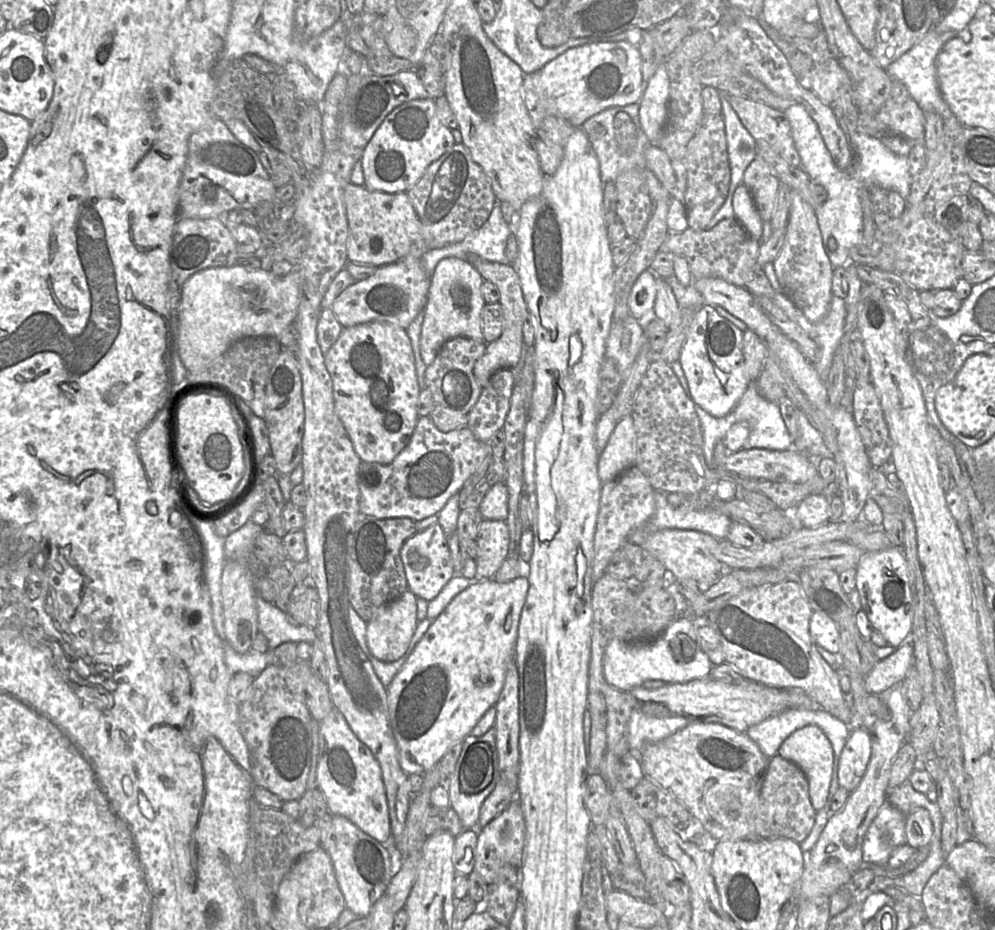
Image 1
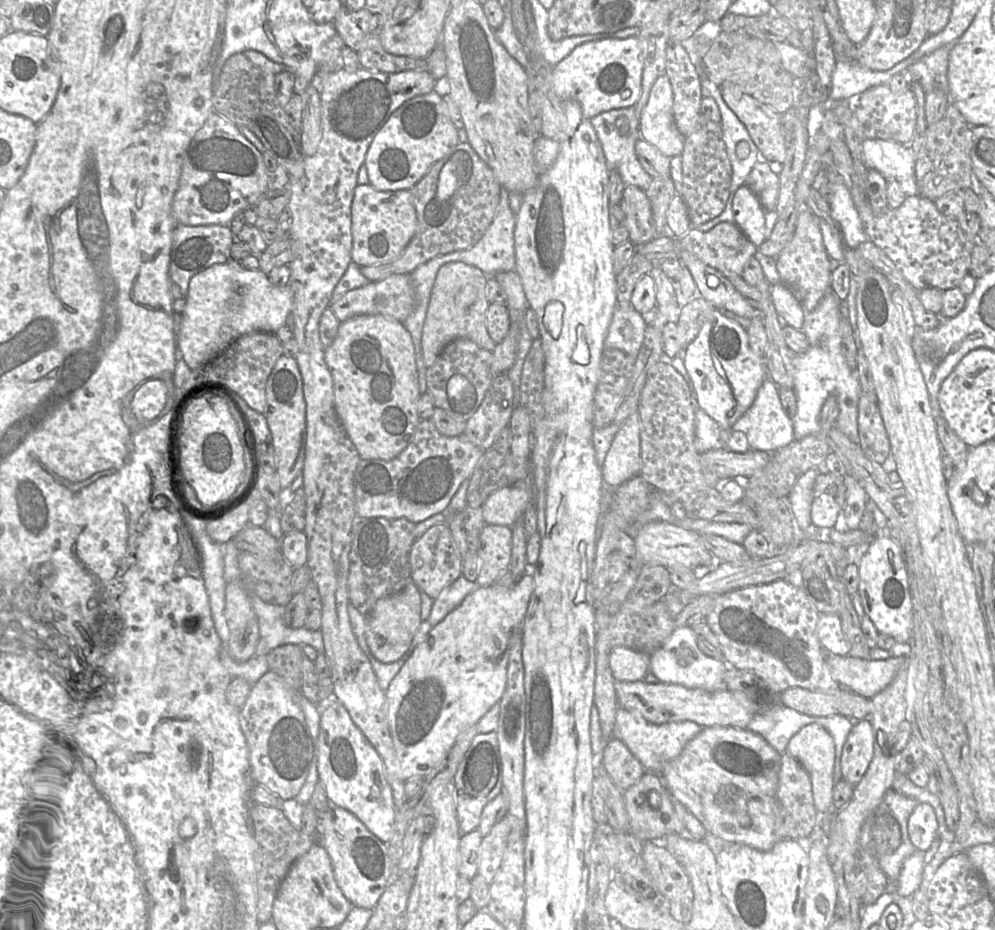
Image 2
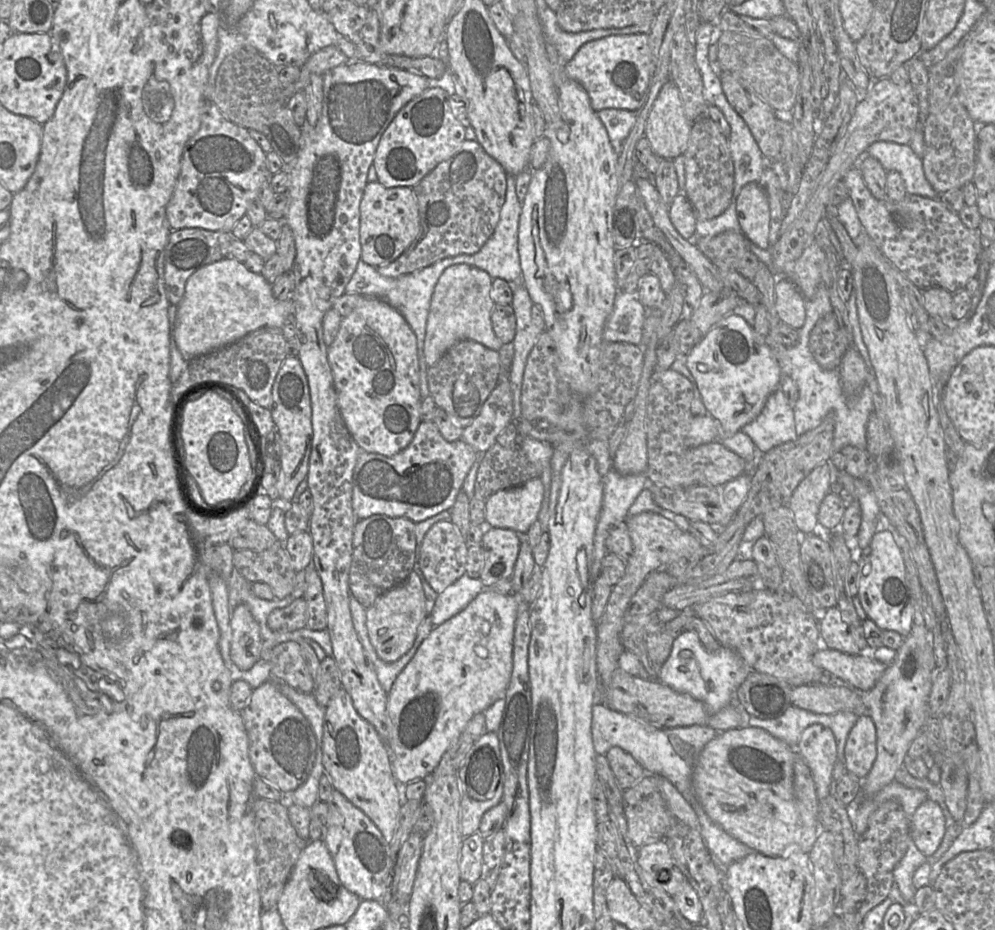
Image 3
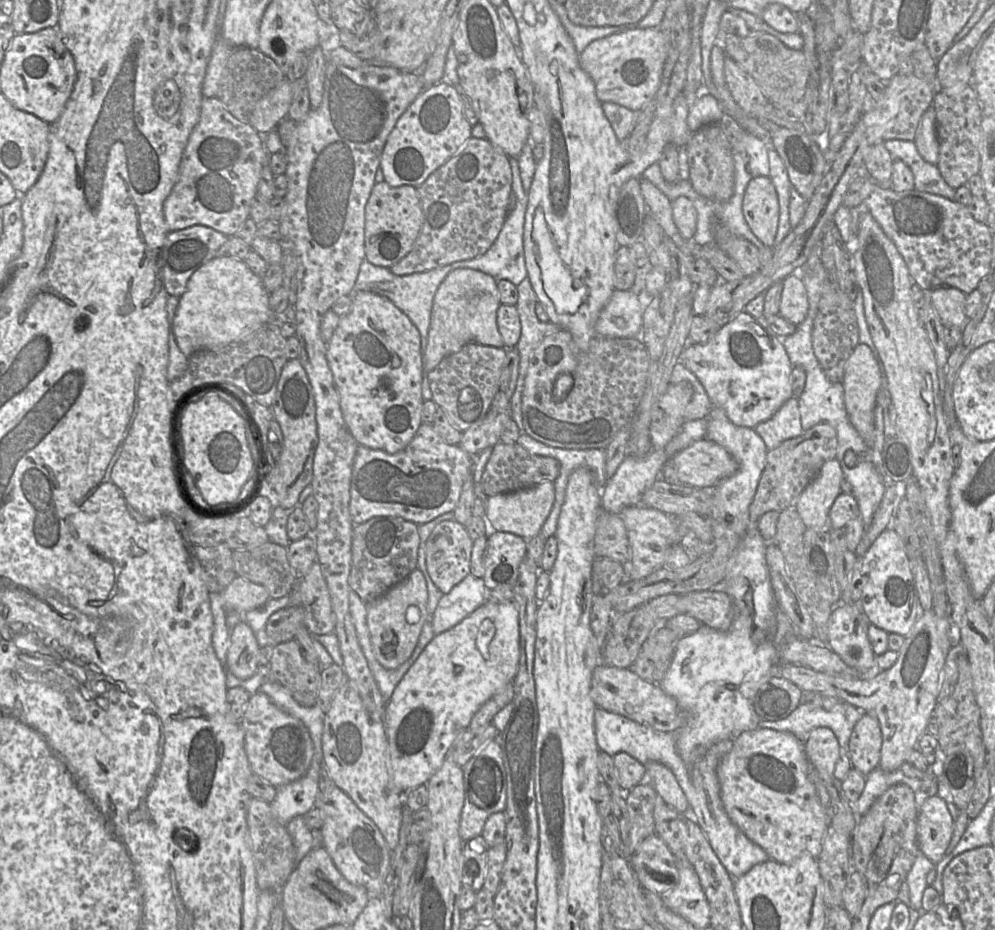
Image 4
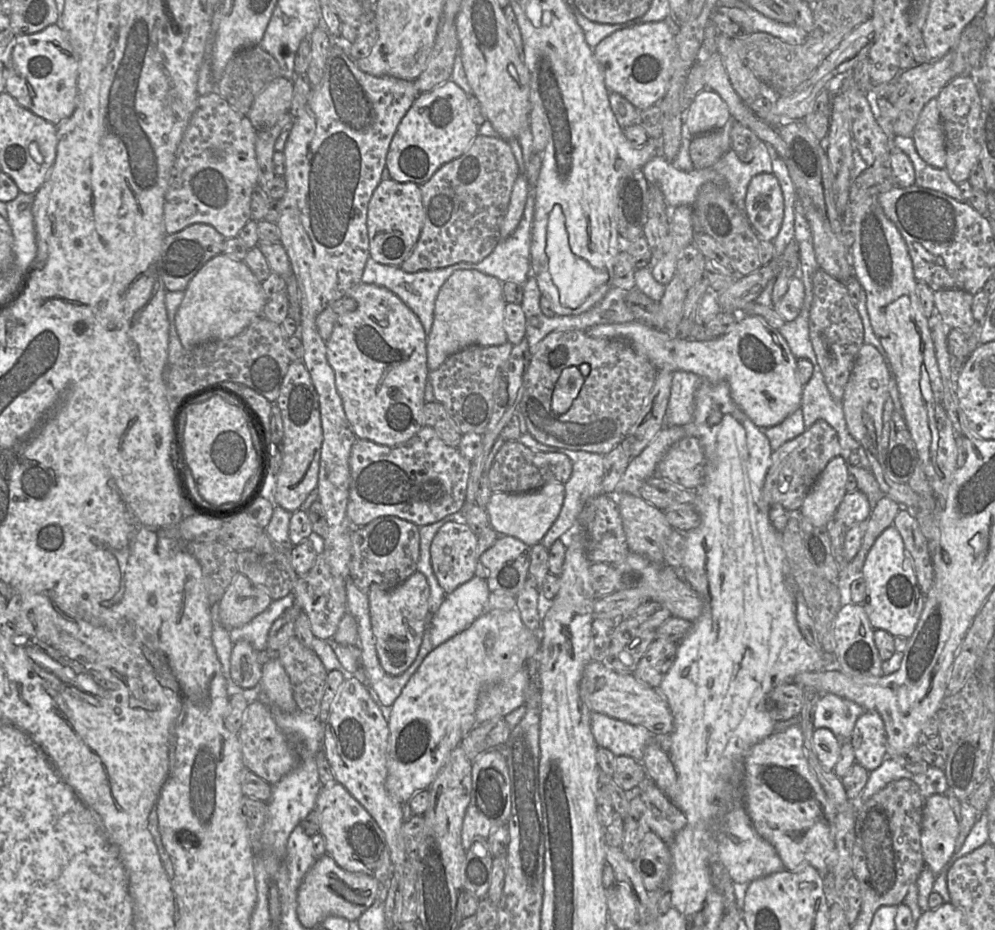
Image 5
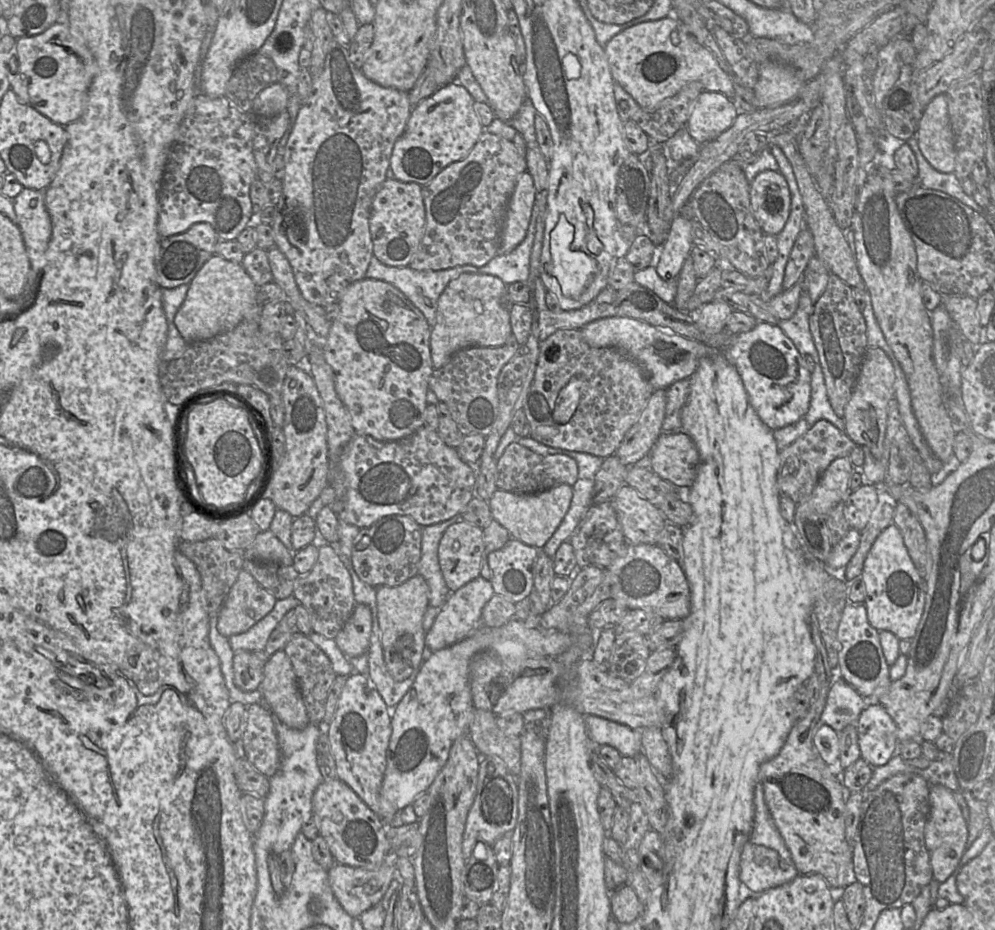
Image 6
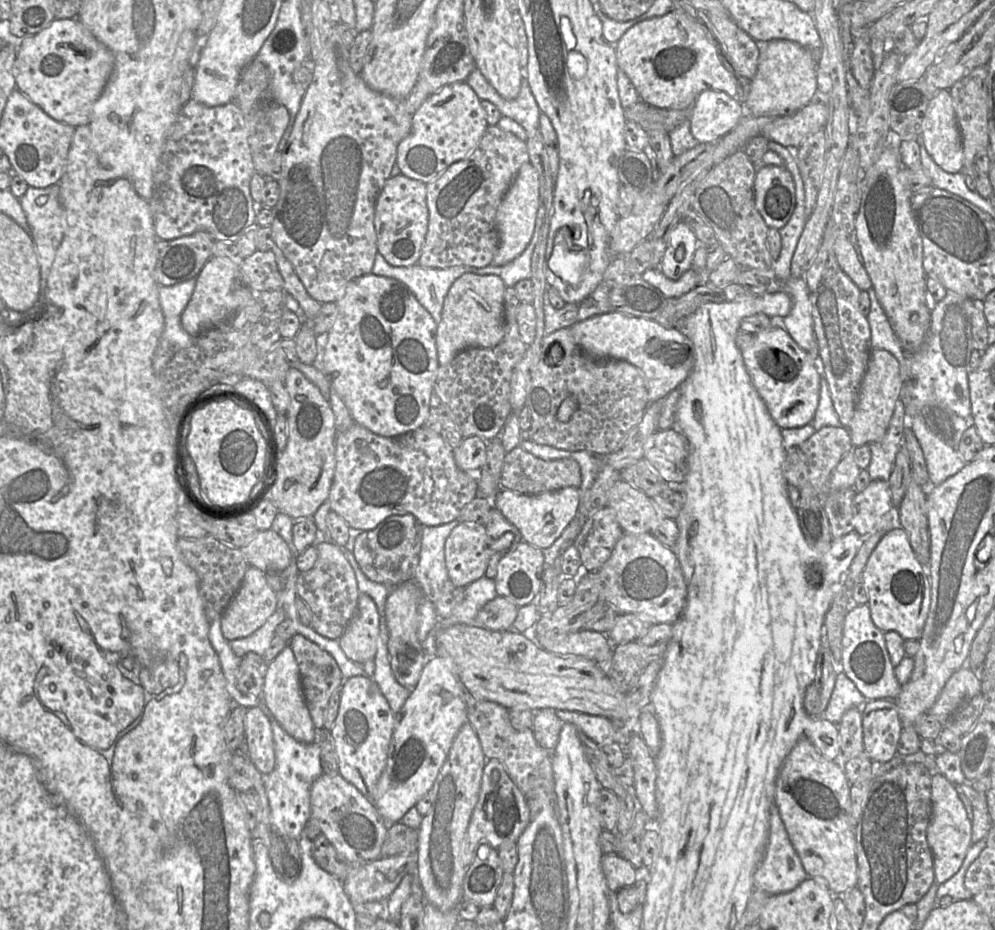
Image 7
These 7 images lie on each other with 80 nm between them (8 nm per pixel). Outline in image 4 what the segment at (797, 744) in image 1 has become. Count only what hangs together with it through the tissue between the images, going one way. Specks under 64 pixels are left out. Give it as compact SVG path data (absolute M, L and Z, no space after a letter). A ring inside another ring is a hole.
M830 728L813 729L804 743L804 750L810 766L817 771L820 777L834 776L840 747L837 737Z

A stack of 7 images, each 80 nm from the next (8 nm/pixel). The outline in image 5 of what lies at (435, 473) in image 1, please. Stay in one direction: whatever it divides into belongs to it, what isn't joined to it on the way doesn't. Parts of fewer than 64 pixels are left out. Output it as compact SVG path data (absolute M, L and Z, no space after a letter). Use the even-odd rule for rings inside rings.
M423 426L410 440L396 447L356 439L351 448L349 467L347 515L355 525L365 526L379 517L396 516L421 527L460 512L465 504L471 461L460 453L458 447L447 445L434 427Z

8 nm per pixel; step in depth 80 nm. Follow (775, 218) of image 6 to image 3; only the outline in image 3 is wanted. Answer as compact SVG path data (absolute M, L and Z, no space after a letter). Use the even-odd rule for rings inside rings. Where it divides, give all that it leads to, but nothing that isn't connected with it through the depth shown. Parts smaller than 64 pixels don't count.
M748 183L741 189L736 200L736 212L746 238L759 248L769 250L769 201L758 183Z

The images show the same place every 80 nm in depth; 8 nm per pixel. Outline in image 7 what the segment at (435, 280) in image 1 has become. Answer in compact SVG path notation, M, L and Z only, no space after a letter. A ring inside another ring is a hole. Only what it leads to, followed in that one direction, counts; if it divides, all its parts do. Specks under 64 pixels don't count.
M466 273L453 282L445 297L441 320L437 325L436 331L437 358L440 366L451 362L464 349L492 348L501 342L505 334L505 289L506 285L496 275Z

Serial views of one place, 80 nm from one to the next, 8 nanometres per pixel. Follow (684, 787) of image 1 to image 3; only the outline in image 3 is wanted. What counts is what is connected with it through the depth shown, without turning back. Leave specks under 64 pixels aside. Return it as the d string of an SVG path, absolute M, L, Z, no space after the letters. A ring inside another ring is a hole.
M740 727L720 732L715 738L709 741L700 751L693 767L693 787L696 796L703 809L710 819L718 824L724 831L736 840L745 844L753 851L759 852L768 857L782 856L783 853L792 853L794 851L803 851L809 853L818 837L820 830L819 821L815 827L807 827L802 824L799 818L797 807L795 805L794 795L794 759L796 748L791 748L787 743L775 738L767 731L757 727Z

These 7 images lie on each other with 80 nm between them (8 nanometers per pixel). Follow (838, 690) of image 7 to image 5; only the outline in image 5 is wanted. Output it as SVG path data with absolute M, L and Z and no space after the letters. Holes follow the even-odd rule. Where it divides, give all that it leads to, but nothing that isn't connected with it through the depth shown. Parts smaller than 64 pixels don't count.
M824 693L816 704L813 726L830 729L841 746L843 741L850 741L856 721L865 711L851 700Z

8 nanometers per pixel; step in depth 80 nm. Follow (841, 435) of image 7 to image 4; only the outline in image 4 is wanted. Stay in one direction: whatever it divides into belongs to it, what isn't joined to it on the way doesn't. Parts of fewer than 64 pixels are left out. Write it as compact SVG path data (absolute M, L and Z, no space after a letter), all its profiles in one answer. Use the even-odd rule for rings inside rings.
M819 423L800 436L788 439L769 450L765 468L749 507L751 523L757 523L759 518L768 511L781 512L788 507L795 507L800 495L818 474L822 465L836 458L836 454L837 433L827 423Z

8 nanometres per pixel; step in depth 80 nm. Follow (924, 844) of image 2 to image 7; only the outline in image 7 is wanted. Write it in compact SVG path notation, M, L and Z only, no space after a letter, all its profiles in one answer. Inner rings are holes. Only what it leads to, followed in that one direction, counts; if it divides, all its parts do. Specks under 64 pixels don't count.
M944 775L932 777L932 817L927 830L927 841L934 858L935 882L943 884L960 869L971 846L972 822L954 786Z

